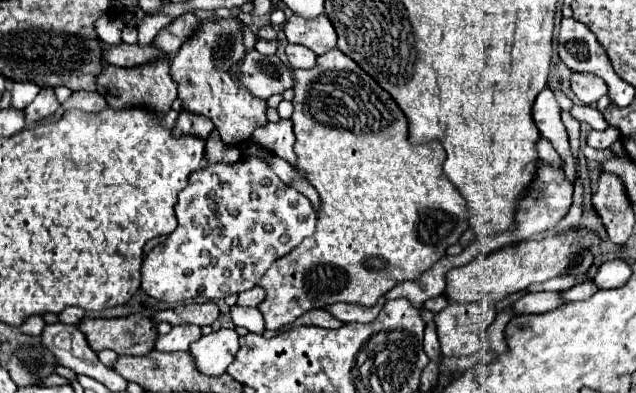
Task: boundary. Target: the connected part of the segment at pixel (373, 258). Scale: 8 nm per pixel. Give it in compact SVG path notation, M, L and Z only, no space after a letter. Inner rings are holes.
M333 48L333 50L317 56L317 66L313 70L297 70L293 90L295 90L293 132L297 138L295 140L297 162L293 168L301 178L305 178L317 190L317 194L321 198L321 206L317 212L315 232L309 238L305 238L299 246L295 246L289 254L275 260L269 266L269 270L263 274L263 278L259 278L259 282L257 282L257 286L261 286L267 294L265 300L257 308L263 314L265 326L269 330L281 328L285 324L293 324L301 314L315 310L315 308L325 308L325 306L335 304L335 302L357 302L361 306L377 304L377 300L381 296L385 296L393 286L397 286L397 282L415 280L421 272L429 270L437 260L441 260L445 256L445 248L457 244L461 234L469 228L469 224L465 222L465 200L457 194L455 186L449 182L449 178L443 172L443 162L445 162L443 146L439 142L429 142L429 144L421 144L421 146L409 144L407 142L407 118L405 118L405 114L401 114L401 108L397 104L393 104L393 98L389 98L389 94L385 94L385 90L381 90L381 86L377 86L377 82L369 74L365 74L339 48Z

